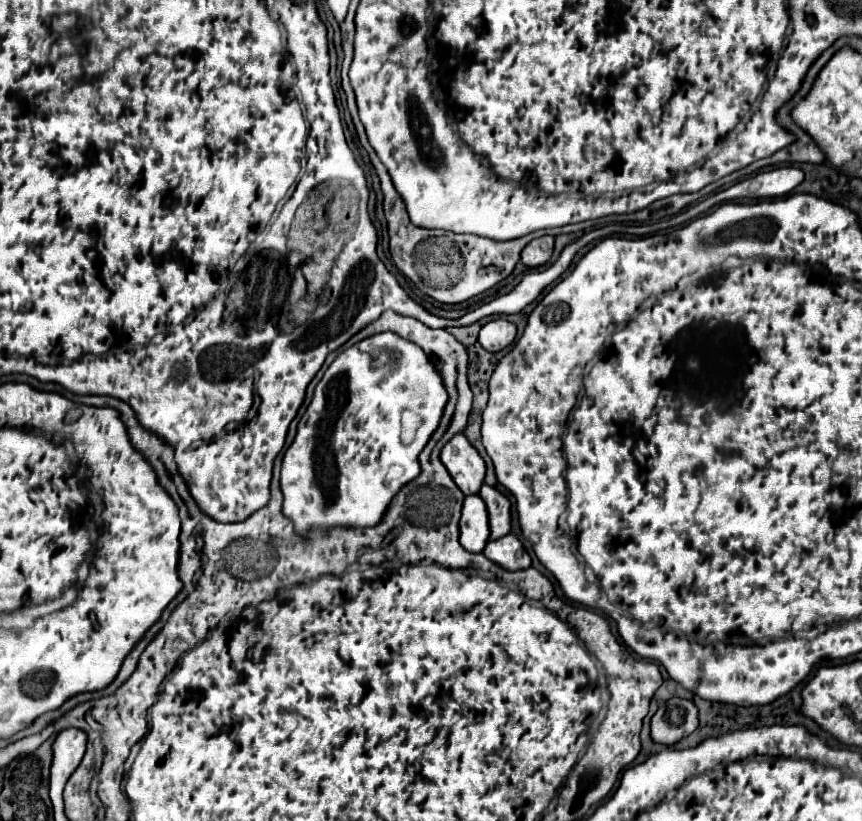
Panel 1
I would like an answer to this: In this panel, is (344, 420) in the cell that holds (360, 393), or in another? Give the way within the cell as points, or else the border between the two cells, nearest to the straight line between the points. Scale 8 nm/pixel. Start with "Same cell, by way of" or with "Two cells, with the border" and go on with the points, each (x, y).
Same cell, by way of (351, 407)

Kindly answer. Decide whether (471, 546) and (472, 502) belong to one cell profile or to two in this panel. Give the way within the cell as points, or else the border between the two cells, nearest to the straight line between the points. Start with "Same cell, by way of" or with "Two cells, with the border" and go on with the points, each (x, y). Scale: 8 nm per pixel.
Same cell, by way of (481, 535)

